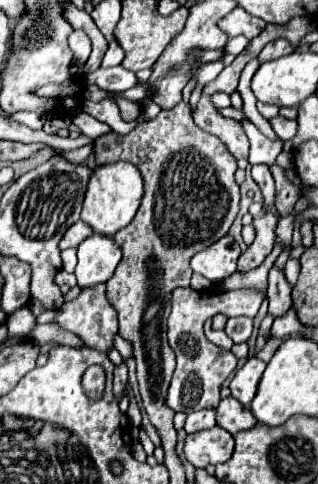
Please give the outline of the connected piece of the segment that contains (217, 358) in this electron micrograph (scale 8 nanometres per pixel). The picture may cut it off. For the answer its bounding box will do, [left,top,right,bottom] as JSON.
[167,287,265,413]

